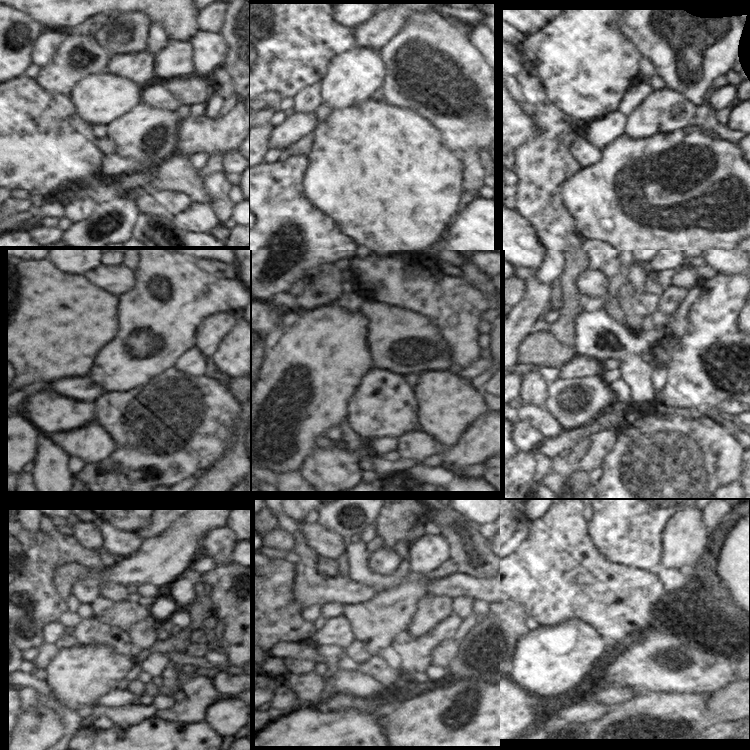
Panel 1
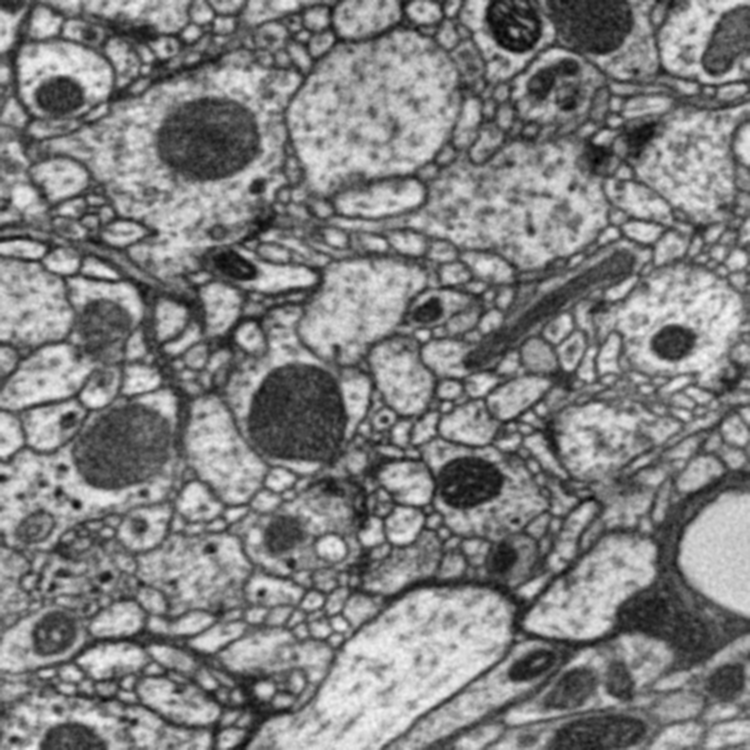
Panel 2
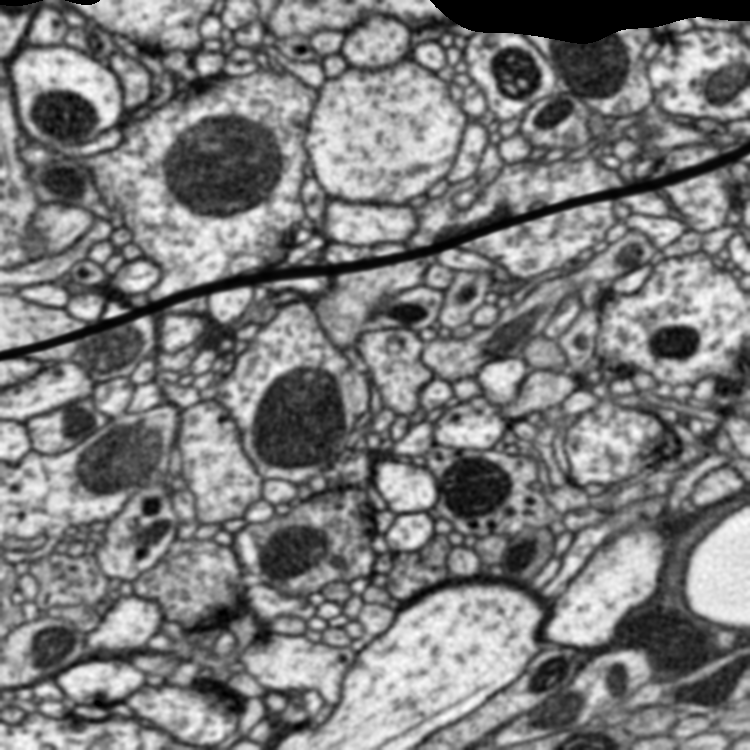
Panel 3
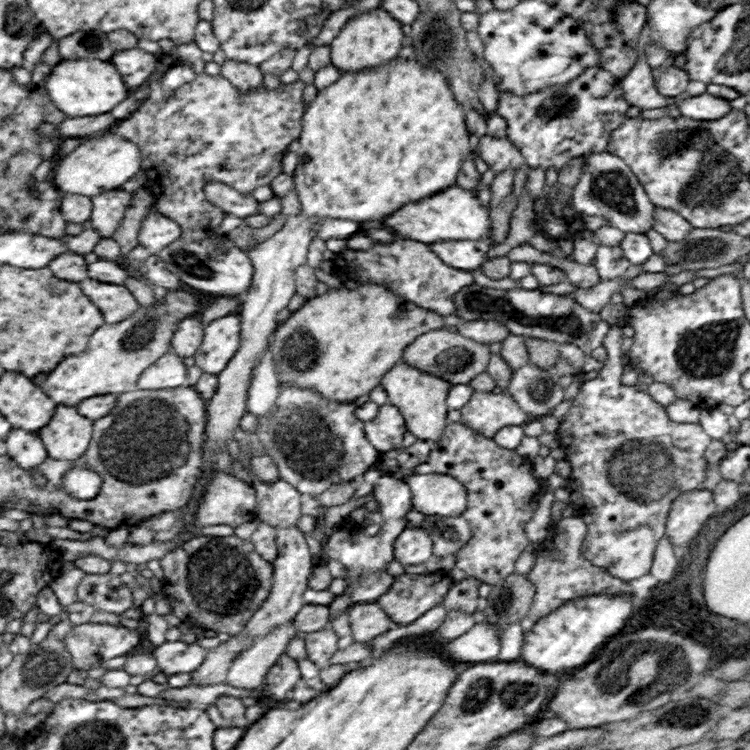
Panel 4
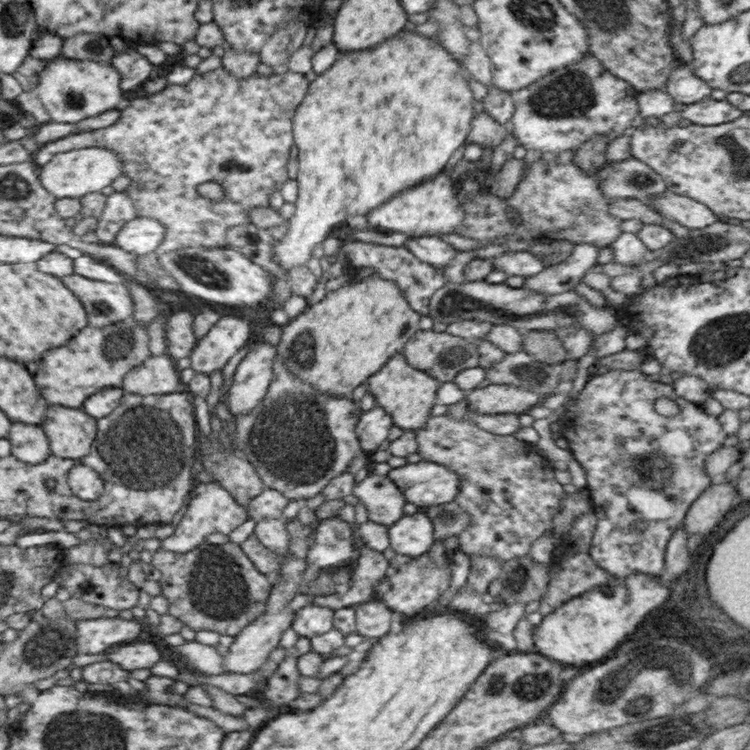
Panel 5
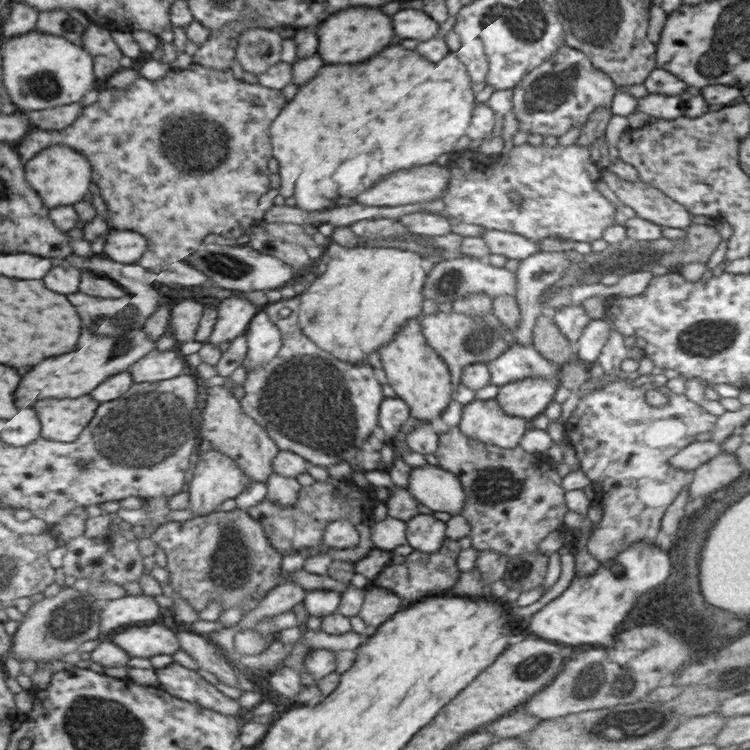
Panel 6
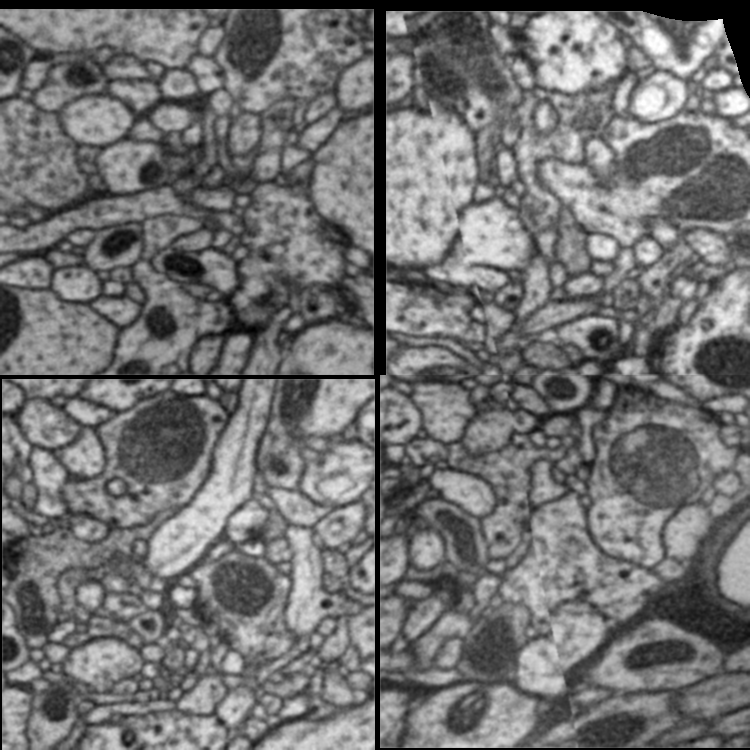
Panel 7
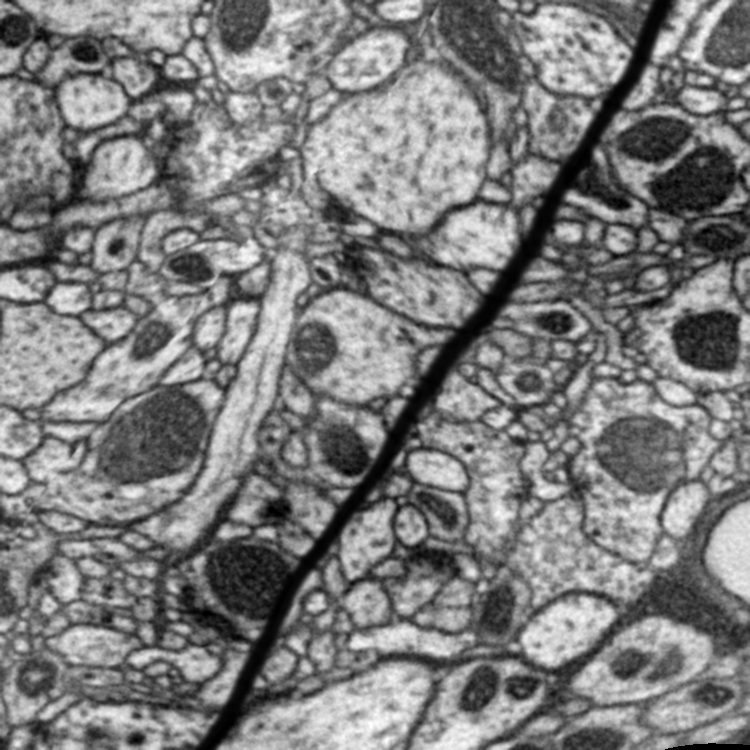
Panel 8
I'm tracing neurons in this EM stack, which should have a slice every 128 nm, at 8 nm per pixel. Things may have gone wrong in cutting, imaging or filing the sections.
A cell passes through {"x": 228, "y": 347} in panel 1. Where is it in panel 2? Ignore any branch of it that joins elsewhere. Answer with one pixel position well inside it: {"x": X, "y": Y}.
{"x": 221, "y": 300}

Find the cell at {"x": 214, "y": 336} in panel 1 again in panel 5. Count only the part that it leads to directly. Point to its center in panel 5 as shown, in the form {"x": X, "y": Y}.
{"x": 181, "y": 339}

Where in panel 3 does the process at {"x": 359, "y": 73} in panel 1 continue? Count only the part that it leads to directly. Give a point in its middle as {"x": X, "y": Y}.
{"x": 383, "y": 40}

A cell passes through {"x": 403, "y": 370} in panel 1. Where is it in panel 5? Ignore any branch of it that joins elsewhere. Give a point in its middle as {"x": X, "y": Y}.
{"x": 443, "y": 356}

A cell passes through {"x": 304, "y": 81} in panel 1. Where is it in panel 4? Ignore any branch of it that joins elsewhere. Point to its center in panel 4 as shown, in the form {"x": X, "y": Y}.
{"x": 265, "y": 2}

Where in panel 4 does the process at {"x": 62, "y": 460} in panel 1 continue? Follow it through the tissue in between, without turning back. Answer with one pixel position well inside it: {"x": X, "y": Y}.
{"x": 26, "y": 448}

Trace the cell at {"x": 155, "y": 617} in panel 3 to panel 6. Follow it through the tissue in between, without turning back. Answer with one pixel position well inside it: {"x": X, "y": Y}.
{"x": 143, "y": 609}

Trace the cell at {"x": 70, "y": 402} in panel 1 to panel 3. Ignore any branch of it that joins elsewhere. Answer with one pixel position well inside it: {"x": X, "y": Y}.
{"x": 3, "y": 373}

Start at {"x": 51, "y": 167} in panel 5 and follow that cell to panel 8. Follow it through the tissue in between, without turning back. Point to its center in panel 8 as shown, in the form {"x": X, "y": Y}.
{"x": 123, "y": 167}

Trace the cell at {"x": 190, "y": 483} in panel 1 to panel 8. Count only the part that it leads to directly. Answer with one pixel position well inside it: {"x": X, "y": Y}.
{"x": 11, "y": 567}

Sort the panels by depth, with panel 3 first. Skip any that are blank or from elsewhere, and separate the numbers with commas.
3, 2, 6, 5, 4, 8, 7, 1

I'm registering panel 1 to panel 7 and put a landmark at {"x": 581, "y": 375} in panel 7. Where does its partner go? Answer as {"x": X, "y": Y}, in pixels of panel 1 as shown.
{"x": 581, "y": 383}

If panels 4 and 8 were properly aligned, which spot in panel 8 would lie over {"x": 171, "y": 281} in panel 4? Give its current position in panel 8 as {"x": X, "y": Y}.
{"x": 178, "y": 293}

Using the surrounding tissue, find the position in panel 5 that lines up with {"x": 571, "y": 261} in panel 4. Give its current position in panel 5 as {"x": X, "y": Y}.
{"x": 577, "y": 256}

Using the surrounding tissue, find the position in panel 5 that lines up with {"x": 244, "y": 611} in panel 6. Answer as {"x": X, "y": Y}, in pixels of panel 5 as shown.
{"x": 230, "y": 629}

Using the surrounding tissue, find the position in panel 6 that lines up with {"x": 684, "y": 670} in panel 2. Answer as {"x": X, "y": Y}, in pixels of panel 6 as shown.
{"x": 679, "y": 668}

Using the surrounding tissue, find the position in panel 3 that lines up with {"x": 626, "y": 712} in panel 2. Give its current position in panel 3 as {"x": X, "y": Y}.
{"x": 627, "y": 723}

